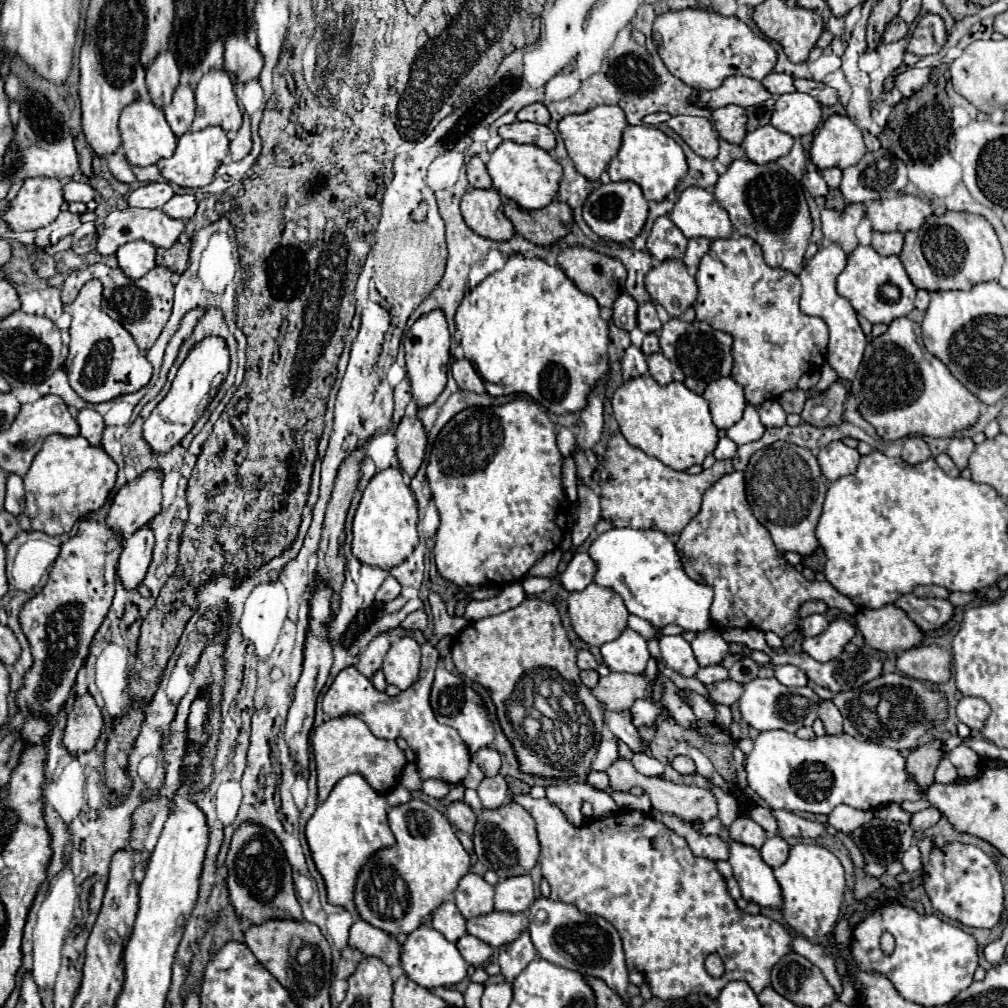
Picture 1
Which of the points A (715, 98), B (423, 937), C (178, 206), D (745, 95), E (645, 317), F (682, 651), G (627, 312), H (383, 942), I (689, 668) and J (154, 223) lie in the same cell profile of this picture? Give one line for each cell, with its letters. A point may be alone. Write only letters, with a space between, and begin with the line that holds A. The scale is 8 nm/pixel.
A D
B
C
E
F I
G
H
J

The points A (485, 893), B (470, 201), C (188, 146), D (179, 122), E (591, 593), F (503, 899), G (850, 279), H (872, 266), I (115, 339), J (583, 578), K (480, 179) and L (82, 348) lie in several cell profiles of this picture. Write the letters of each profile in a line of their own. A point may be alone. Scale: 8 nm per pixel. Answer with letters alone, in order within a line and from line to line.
A
B
C
D
E
F
G H
I L
J
K

